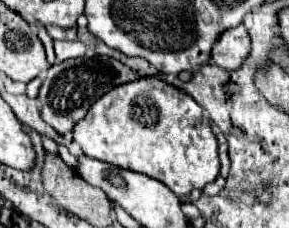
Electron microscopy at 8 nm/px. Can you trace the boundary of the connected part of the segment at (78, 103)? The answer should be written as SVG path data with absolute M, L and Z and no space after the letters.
M87 55L79 59L69 59L63 63L55 63L49 67L47 77L39 89L39 105L41 105L41 117L47 121L57 133L65 135L67 131L73 129L73 125L85 117L87 109L105 93L115 89L115 85L129 83L133 79L139 79L141 75L127 65L123 65L117 59L103 57L103 55Z

